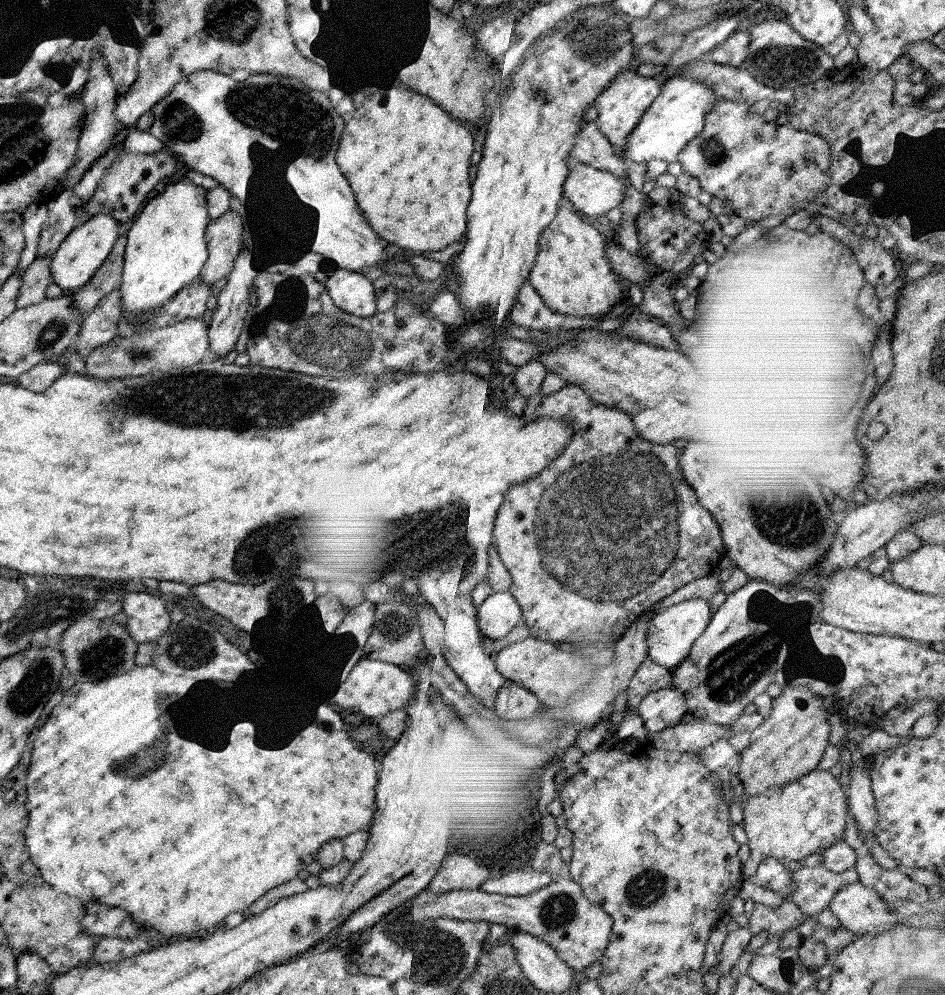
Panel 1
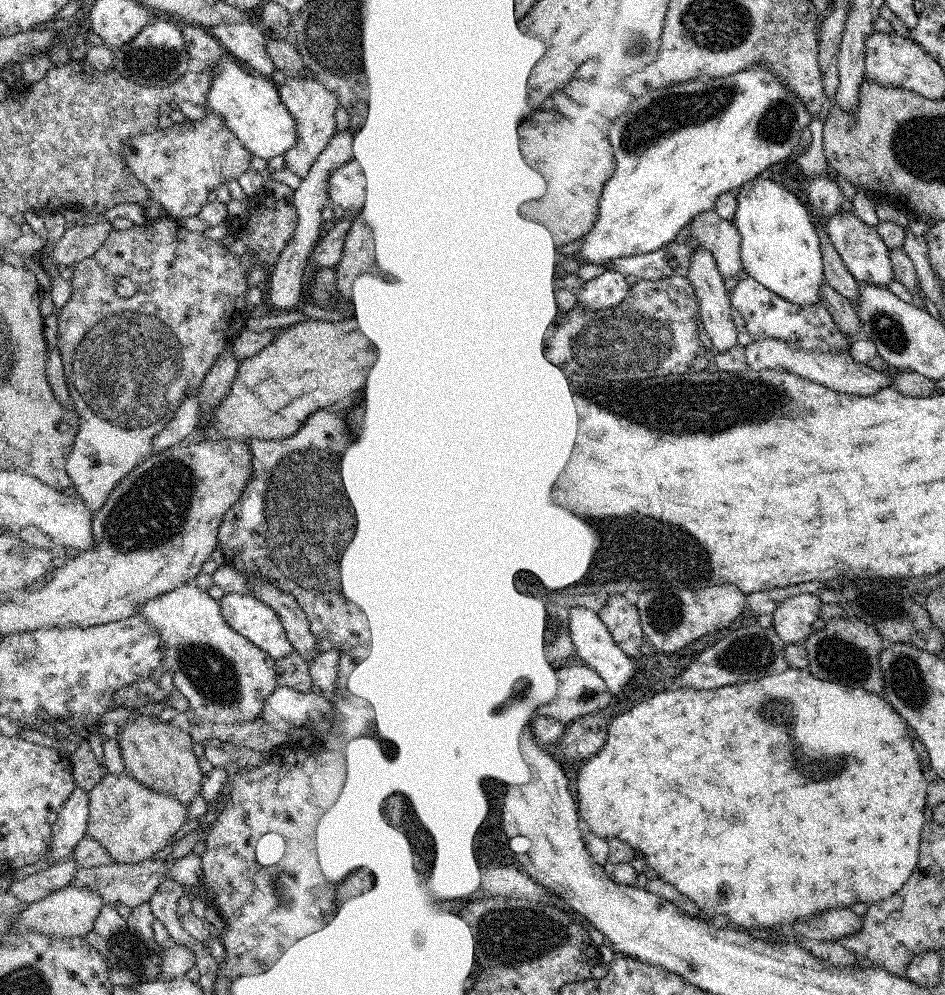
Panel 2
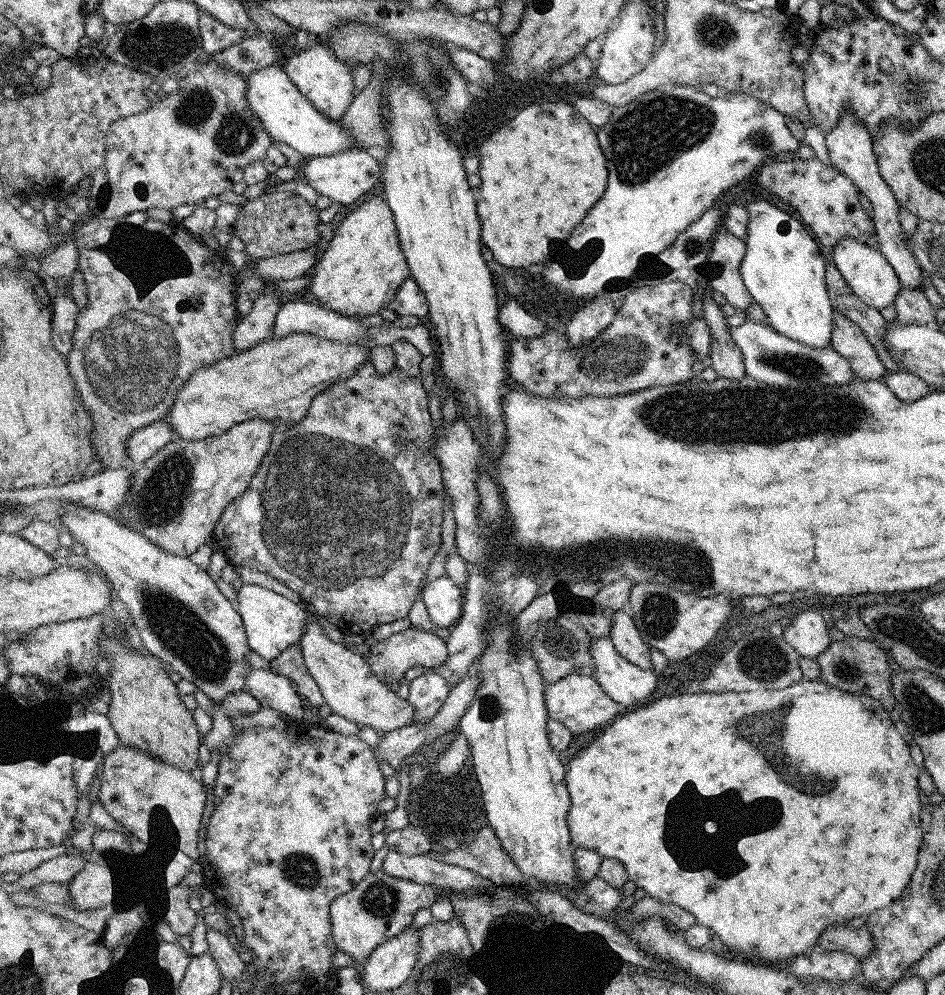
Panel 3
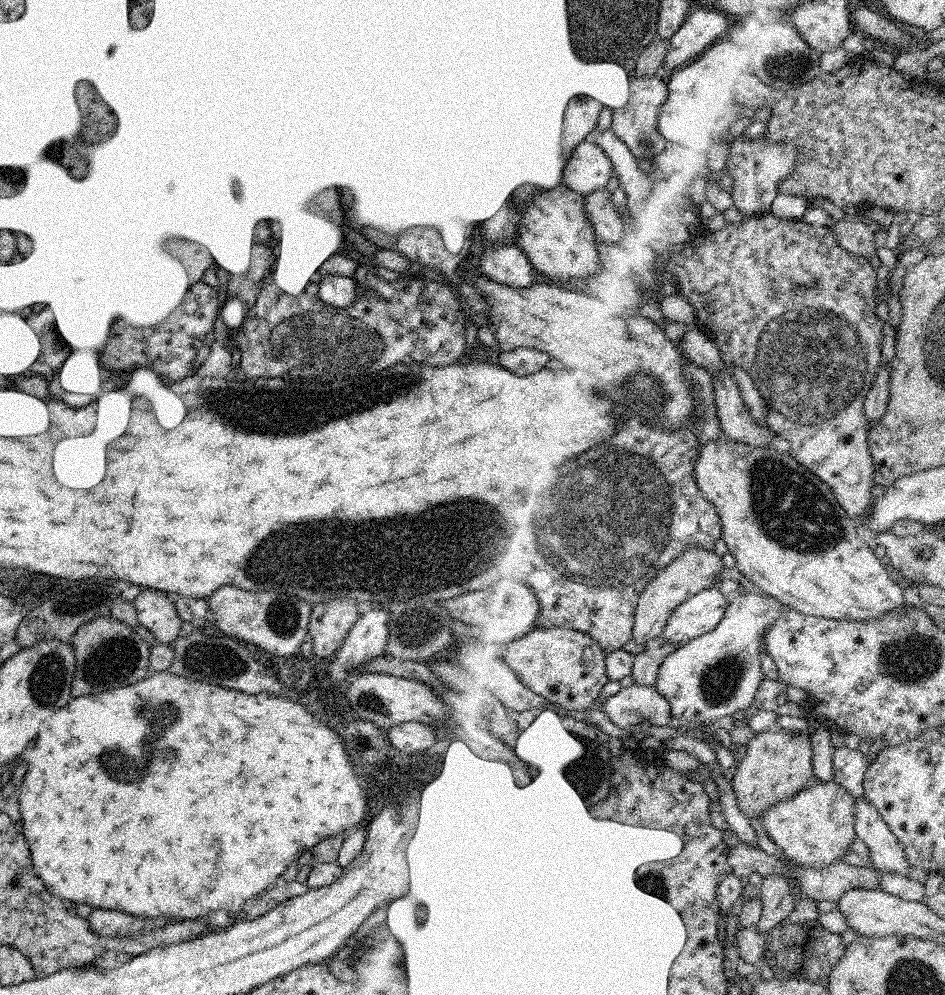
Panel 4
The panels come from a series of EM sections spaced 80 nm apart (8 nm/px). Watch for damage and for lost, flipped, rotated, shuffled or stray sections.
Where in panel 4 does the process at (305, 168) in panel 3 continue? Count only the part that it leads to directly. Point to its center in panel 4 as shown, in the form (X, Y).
(587, 170)

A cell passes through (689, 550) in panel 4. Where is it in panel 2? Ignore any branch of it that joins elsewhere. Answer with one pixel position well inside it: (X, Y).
(297, 625)

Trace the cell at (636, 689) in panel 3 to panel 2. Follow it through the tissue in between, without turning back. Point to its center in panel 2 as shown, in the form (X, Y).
(593, 642)

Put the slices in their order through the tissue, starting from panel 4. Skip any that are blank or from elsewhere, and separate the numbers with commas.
4, 2, 1, 3

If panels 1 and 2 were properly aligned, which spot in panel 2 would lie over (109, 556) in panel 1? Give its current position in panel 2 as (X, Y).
(840, 561)

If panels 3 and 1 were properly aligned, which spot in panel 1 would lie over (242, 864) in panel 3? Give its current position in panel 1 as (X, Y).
(700, 878)

